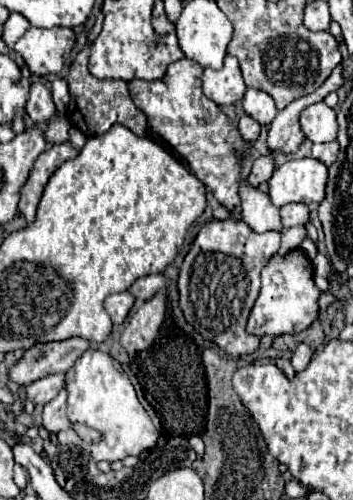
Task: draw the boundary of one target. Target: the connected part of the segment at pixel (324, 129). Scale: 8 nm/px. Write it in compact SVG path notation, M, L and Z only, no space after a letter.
M315 103L301 113L301 131L313 143L327 143L337 139L337 117L335 109L327 107L325 103Z

